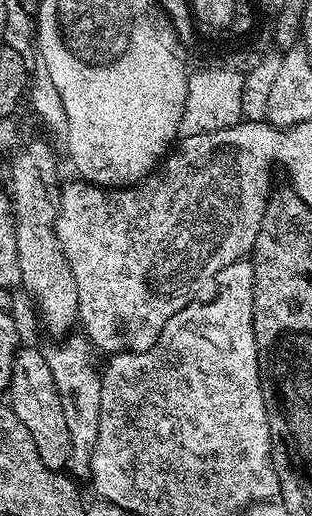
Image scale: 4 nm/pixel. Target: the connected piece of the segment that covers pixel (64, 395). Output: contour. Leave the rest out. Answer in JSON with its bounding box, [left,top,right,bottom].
[44,332,101,480]

